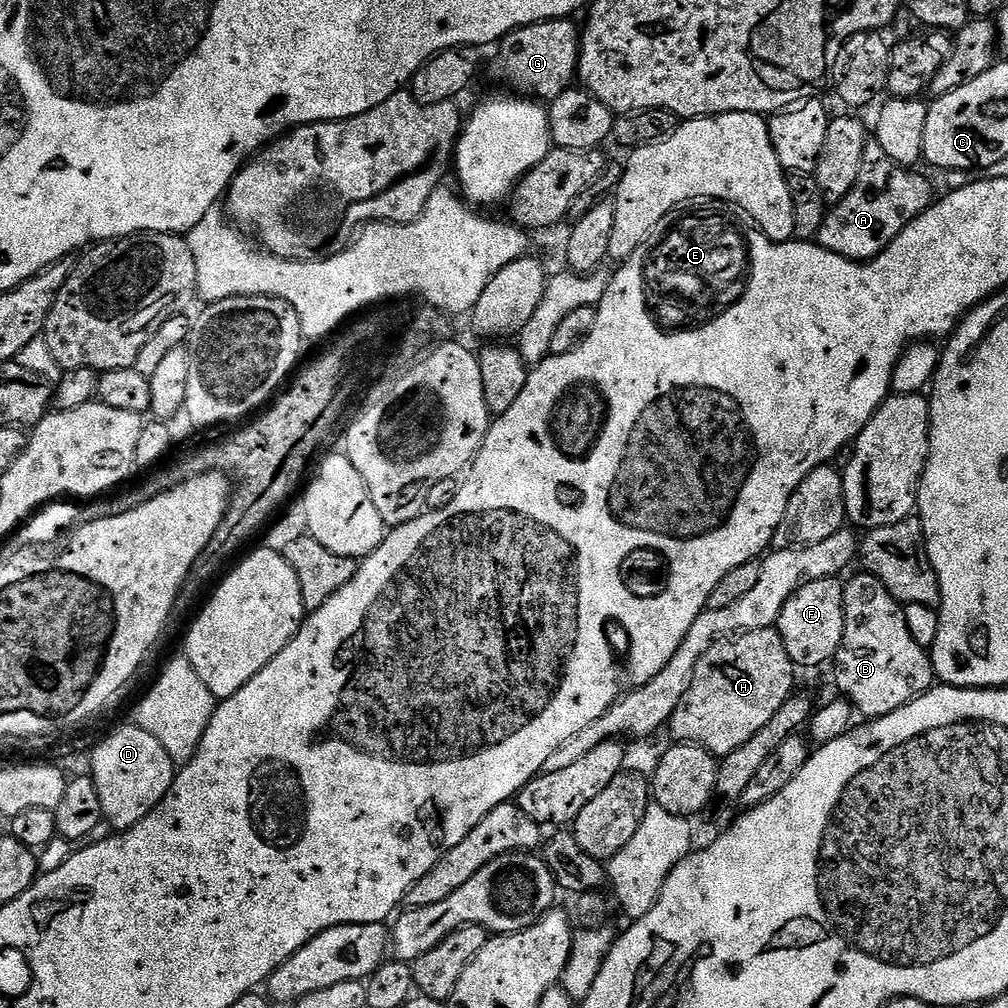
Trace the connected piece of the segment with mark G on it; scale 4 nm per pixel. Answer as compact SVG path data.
M561 18L559 20L543 20L537 24L527 24L524 28L515 28L510 35L505 36L499 45L500 53L496 56L492 68L496 76L504 84L509 84L516 94L534 94L540 102L557 100L567 88L573 87L578 73L576 67L580 61L581 29L575 24L575 19Z

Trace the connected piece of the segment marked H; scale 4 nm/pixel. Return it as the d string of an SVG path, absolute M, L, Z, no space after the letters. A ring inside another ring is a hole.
M775 627L733 634L718 640L702 654L698 666L694 670L694 678L682 698L678 702L678 710L674 710L670 721L672 740L682 744L697 744L717 758L729 756L742 742L750 742L762 726L782 710L786 701L794 695L792 688L796 684L798 669L790 654L786 654L786 642L782 642L779 631Z

